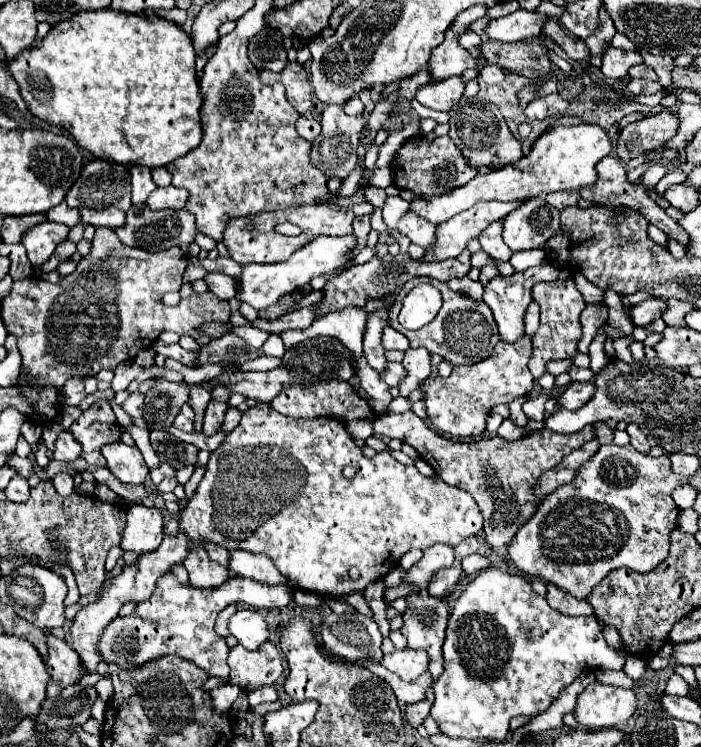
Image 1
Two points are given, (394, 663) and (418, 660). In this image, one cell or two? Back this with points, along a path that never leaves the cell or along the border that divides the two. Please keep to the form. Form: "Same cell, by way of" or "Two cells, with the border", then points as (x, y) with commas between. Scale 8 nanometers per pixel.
Same cell, by way of (406, 666)

